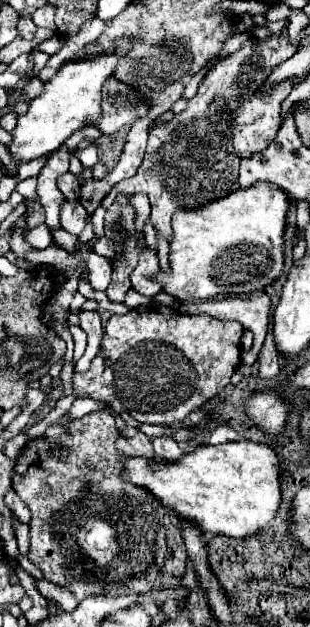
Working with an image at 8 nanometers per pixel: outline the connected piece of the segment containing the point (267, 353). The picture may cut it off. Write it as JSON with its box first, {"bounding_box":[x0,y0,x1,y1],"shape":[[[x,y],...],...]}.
{"bounding_box":[258,320,280,378],"shape":[[[272,320],[268,324],[264,346],[262,346],[260,354],[258,354],[258,364],[260,364],[260,376],[262,378],[274,378],[280,372],[278,350],[276,350],[276,342],[274,342],[274,336],[272,336]]]}

